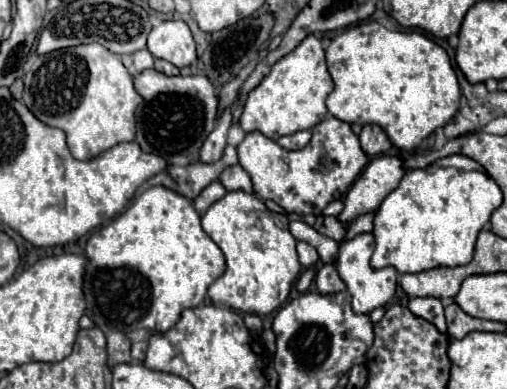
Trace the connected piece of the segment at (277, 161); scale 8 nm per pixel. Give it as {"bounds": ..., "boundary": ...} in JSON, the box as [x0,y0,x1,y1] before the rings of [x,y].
{"bounds":[239,117,369,215],"boundary":[[[335,117],[323,119],[311,133],[313,137],[309,145],[299,151],[283,149],[277,141],[259,131],[249,133],[239,143],[239,165],[249,173],[253,191],[259,199],[273,199],[287,213],[319,215],[327,203],[345,197],[357,175],[369,163],[369,157],[361,149],[359,137],[351,131],[349,123]]]}

